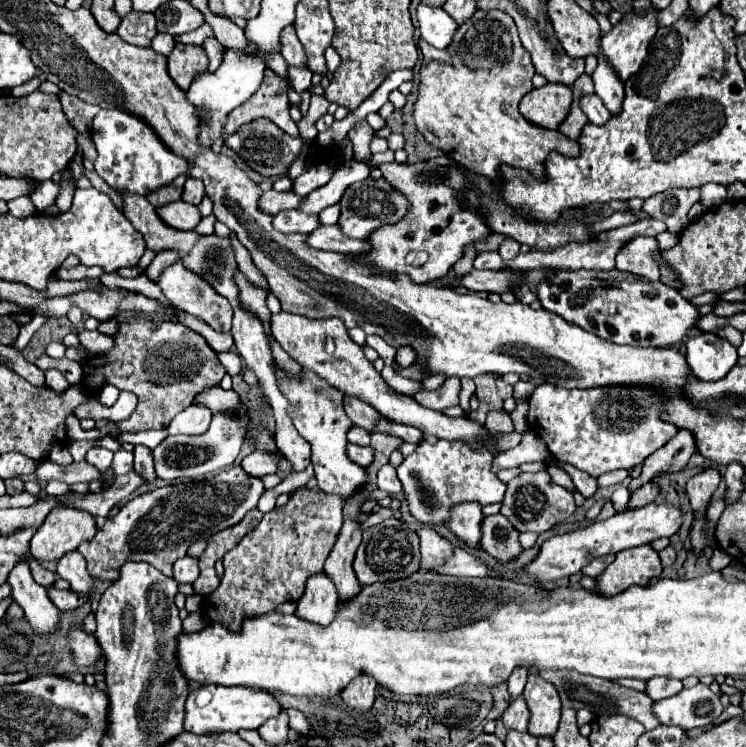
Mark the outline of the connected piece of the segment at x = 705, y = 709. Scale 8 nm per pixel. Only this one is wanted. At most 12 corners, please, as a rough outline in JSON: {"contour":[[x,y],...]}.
{"contour":[[704,683],[652,703],[664,725],[694,729],[722,713]]}

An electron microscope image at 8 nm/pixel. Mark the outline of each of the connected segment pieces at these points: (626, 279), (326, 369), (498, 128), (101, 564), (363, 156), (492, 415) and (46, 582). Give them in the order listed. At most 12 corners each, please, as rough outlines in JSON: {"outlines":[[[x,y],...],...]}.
{"outlines":[[[558,271],[544,309],[602,339],[670,347],[698,307],[662,281]],[[280,311],[272,335],[304,369],[386,419],[486,449],[488,429],[396,393],[338,317]],[[504,11],[424,59],[412,119],[496,179],[578,143],[518,111],[536,69]],[[238,465],[128,501],[78,551],[114,581],[172,575],[194,539],[242,521],[262,481]],[[366,121],[350,129],[348,139],[354,145],[354,159],[366,161],[372,129]],[[504,409],[490,411],[484,425],[492,433],[510,433],[512,419]],[[30,559],[32,577],[38,585],[54,585],[54,573]]]}

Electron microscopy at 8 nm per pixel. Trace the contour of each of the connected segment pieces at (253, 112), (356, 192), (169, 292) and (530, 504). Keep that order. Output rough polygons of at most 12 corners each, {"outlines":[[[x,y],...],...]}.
{"outlines":[[[268,71],[264,85],[230,113],[224,137],[256,117],[298,135],[286,81]],[[384,179],[350,185],[338,227],[366,239],[396,223],[408,203]],[[182,261],[158,277],[174,307],[214,331],[230,331],[234,311]],[[546,471],[508,483],[500,513],[518,531],[544,533],[576,509]]]}

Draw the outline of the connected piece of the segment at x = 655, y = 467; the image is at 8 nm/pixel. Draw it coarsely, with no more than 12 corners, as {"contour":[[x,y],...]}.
{"contour":[[682,429],[644,461],[630,495],[660,473],[684,469],[696,451],[694,433]]}

